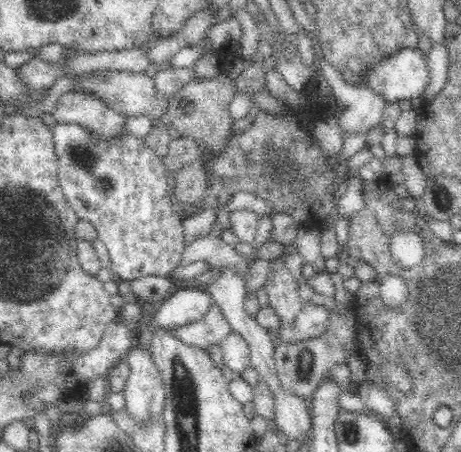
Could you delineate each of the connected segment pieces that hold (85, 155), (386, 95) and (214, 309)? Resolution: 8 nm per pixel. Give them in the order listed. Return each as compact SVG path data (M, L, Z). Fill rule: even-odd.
M70 123L54 125L51 136L62 192L77 217L94 225L98 238L108 249L110 268L117 280L131 281L146 276L169 277L179 266L185 240L182 215L171 195L163 161L144 143L142 137L128 133L121 133L113 139L104 139L90 133L78 123Z
M418 48L399 50L366 74L364 87L375 90L386 103L419 97L430 79L428 58Z
M214 302L210 305L204 318L172 330L174 335L180 338L180 341L187 345L200 347L205 351L216 344L221 345L232 331L222 309Z

